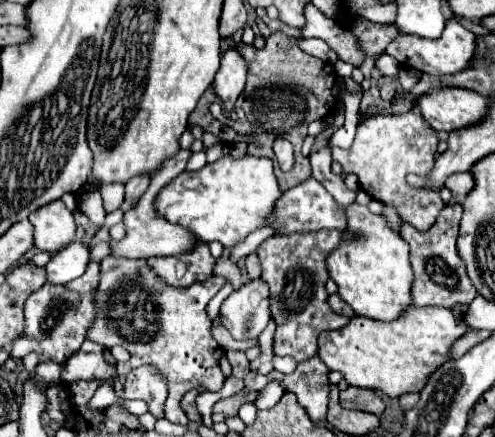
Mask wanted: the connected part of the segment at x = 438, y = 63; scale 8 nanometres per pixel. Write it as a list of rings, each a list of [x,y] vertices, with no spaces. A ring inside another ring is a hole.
[[[450,18],[440,38],[430,40],[430,38],[420,38],[416,34],[398,34],[394,42],[388,44],[386,54],[394,56],[402,66],[418,68],[420,72],[426,72],[426,74],[456,74],[468,66],[476,46],[474,38],[476,36],[468,28],[464,28],[458,18]]]

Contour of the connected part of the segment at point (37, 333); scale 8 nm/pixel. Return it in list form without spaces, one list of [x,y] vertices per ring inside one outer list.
[[[90,262],[84,276],[62,286],[44,284],[26,300],[26,328],[24,336],[14,342],[12,358],[24,358],[28,352],[38,352],[40,360],[52,358],[64,362],[82,346],[86,328],[92,324],[96,312],[92,292],[98,284],[98,266],[100,262]]]

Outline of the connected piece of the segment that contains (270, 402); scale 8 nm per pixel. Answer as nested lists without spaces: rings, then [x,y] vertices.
[[[272,380],[258,392],[258,398],[254,404],[258,408],[272,408],[282,396],[284,396],[284,388],[280,386],[280,380]]]

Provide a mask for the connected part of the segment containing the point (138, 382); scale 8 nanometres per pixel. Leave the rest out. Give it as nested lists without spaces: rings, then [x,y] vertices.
[[[154,366],[134,368],[124,382],[126,400],[144,400],[156,418],[164,416],[164,402],[168,396],[168,382]]]

